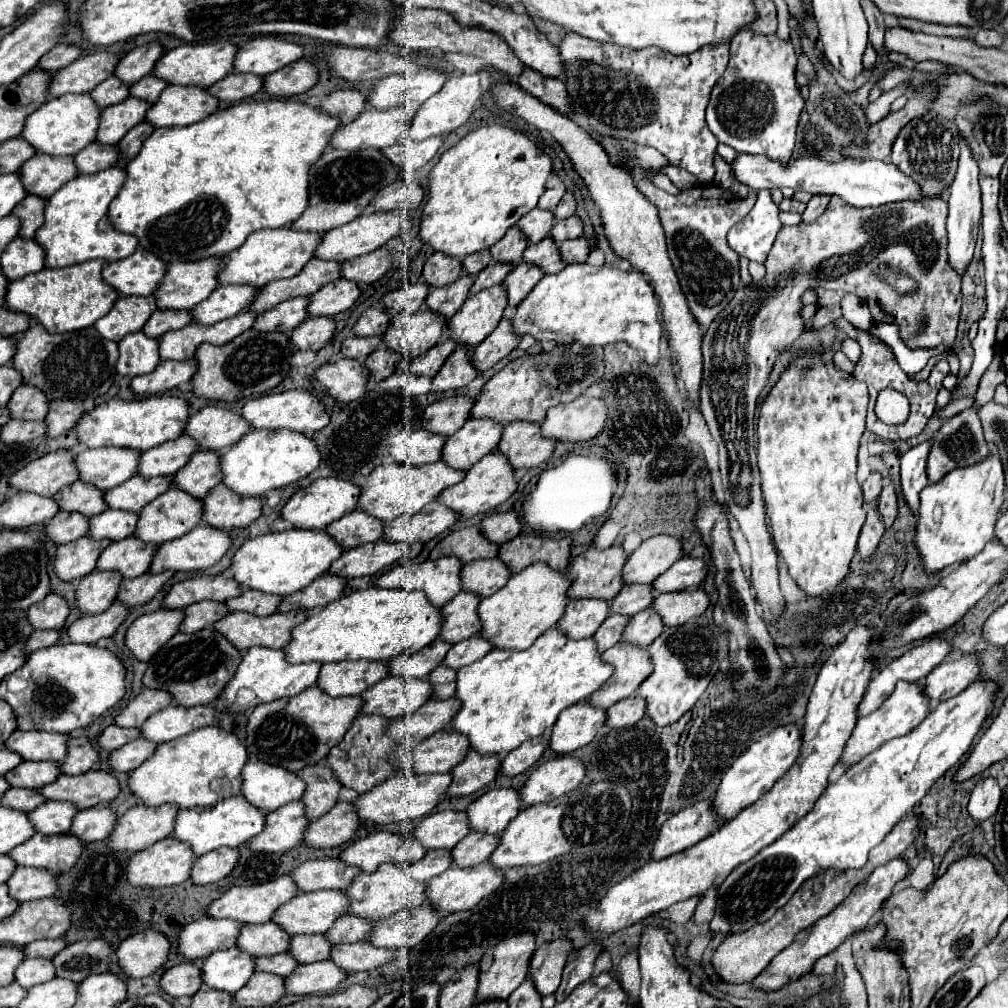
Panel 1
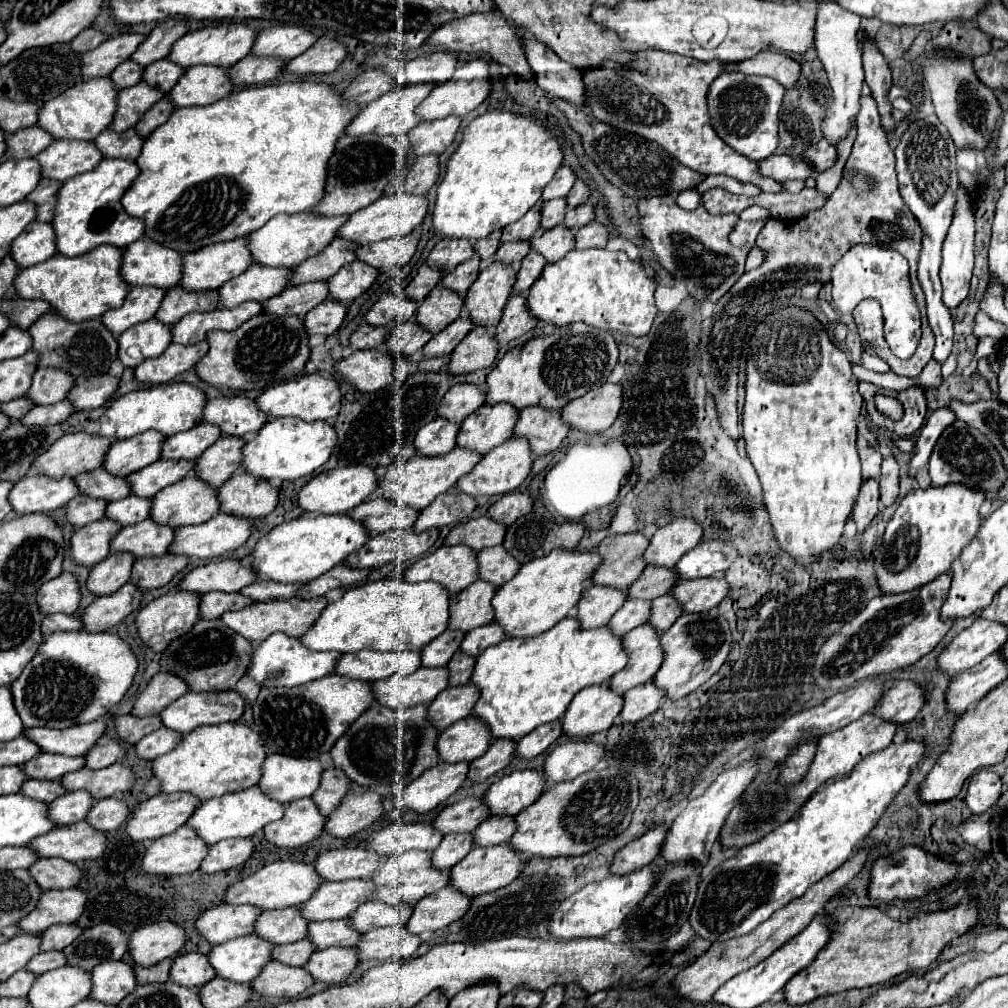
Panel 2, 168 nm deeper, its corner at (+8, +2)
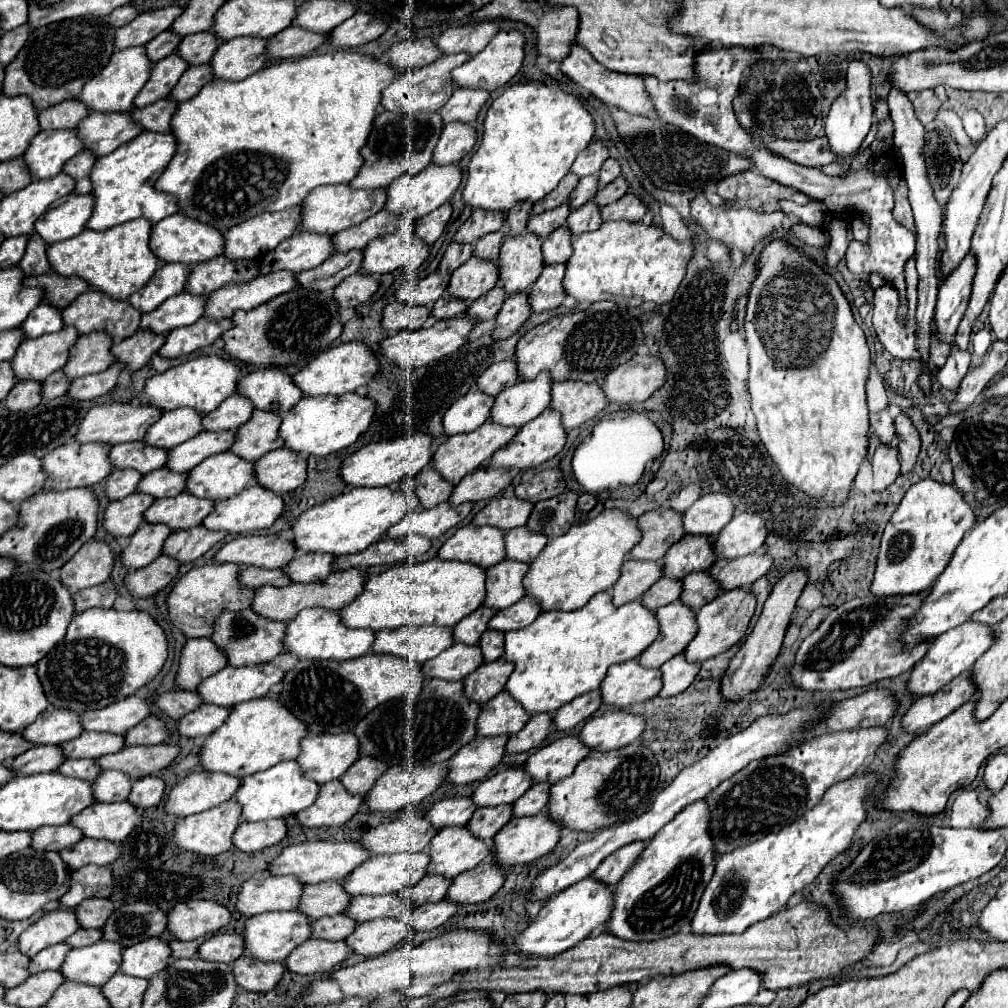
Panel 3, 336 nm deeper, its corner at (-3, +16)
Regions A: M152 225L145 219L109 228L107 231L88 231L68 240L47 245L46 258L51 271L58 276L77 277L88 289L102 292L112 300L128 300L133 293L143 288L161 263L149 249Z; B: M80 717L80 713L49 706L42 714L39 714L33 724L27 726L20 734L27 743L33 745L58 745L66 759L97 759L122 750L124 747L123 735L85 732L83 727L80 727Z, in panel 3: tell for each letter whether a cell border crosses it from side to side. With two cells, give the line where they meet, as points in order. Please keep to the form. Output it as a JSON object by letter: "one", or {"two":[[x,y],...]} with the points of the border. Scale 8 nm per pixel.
{"A":"one","B":{"two":[[84,731],[71,739],[57,744]]}}

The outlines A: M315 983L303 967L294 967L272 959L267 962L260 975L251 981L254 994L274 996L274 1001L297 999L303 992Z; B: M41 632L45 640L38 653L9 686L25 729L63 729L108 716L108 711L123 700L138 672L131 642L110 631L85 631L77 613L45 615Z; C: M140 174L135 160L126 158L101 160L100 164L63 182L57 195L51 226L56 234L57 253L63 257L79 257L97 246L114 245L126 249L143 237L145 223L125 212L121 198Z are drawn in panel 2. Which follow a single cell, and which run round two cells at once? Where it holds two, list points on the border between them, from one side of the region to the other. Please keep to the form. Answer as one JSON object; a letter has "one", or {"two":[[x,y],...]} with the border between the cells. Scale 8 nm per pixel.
{"A":"one","B":{"two":[[84,629],[54,632],[45,637]]},"C":"one"}

